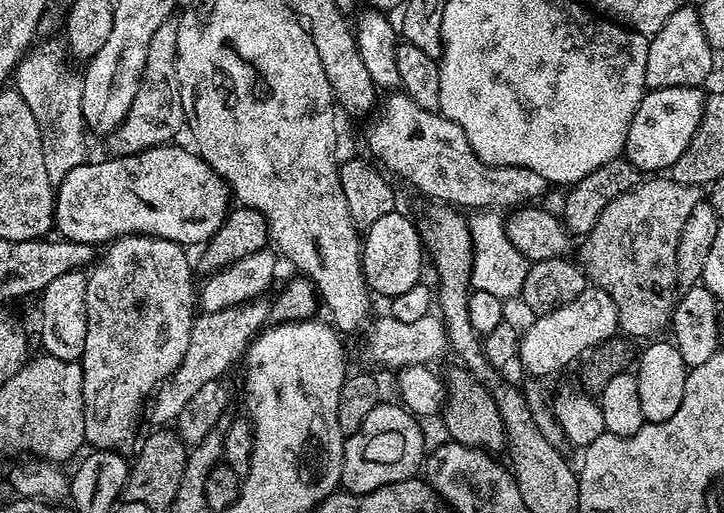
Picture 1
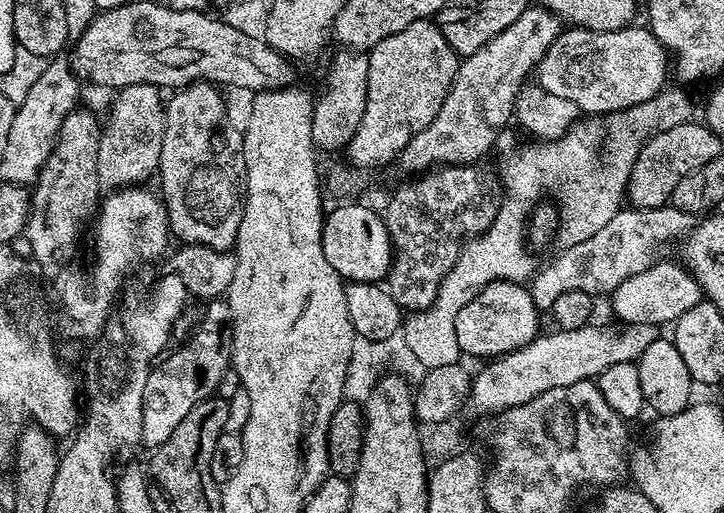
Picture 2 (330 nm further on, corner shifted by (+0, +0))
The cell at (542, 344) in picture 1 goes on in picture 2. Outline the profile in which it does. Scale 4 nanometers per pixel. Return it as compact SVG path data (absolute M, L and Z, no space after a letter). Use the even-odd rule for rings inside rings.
M653 263L648 269L626 278L610 293L612 308L625 325L650 323L657 326L671 325L686 310L690 310L703 299L700 284L684 267L683 263Z

